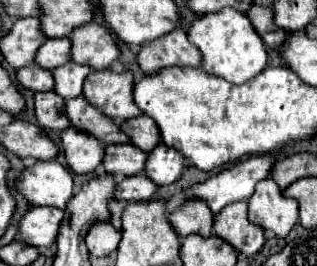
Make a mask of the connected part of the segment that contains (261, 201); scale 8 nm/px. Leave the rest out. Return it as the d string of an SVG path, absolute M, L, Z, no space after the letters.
M268 177L256 185L254 195L248 199L248 219L264 231L272 231L276 237L286 237L298 223L298 203L286 199Z

